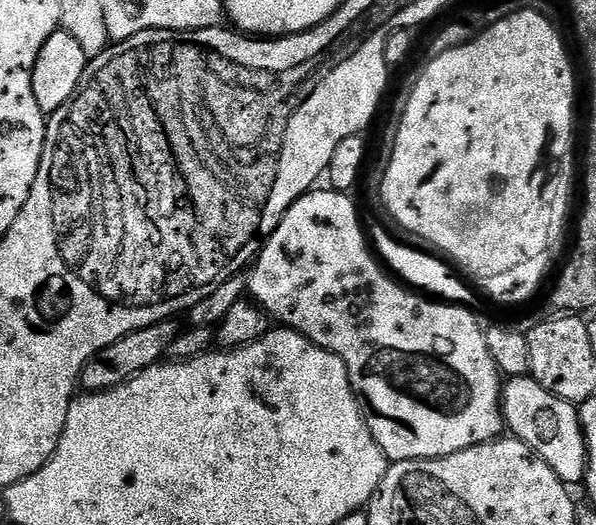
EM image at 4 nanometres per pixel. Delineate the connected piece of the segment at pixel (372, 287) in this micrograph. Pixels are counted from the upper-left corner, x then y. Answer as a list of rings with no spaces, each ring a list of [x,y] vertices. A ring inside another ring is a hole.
[[[313,188],[302,195],[285,212],[276,231],[260,247],[260,252],[256,255],[254,265],[251,267],[252,274],[247,275],[247,293],[251,301],[261,306],[269,319],[276,321],[277,318],[280,321],[277,323],[281,327],[297,330],[302,337],[308,338],[315,346],[329,350],[342,359],[348,369],[348,379],[353,392],[356,393],[356,401],[359,402],[360,410],[364,413],[364,423],[370,428],[374,440],[380,445],[384,455],[392,462],[414,462],[417,458],[445,458],[471,446],[496,441],[506,430],[502,409],[502,375],[500,369],[494,364],[494,356],[490,356],[490,348],[486,348],[485,327],[480,326],[479,320],[476,319],[477,315],[466,306],[445,304],[443,301],[421,296],[405,288],[395,277],[387,278],[384,275],[385,267],[377,261],[370,249],[362,218],[360,222],[360,214],[356,211],[355,204],[351,202],[351,197],[348,194],[339,194],[331,188],[320,189]]]

